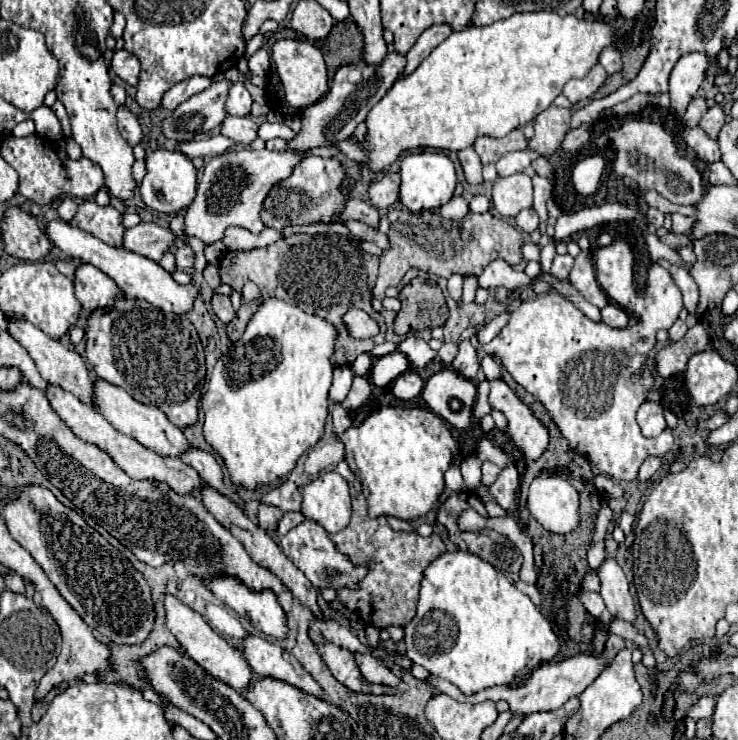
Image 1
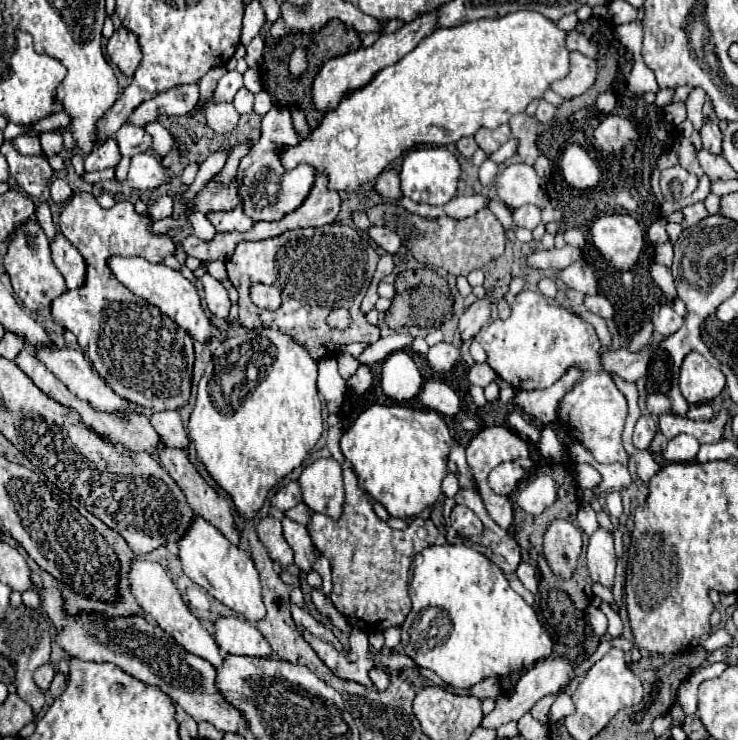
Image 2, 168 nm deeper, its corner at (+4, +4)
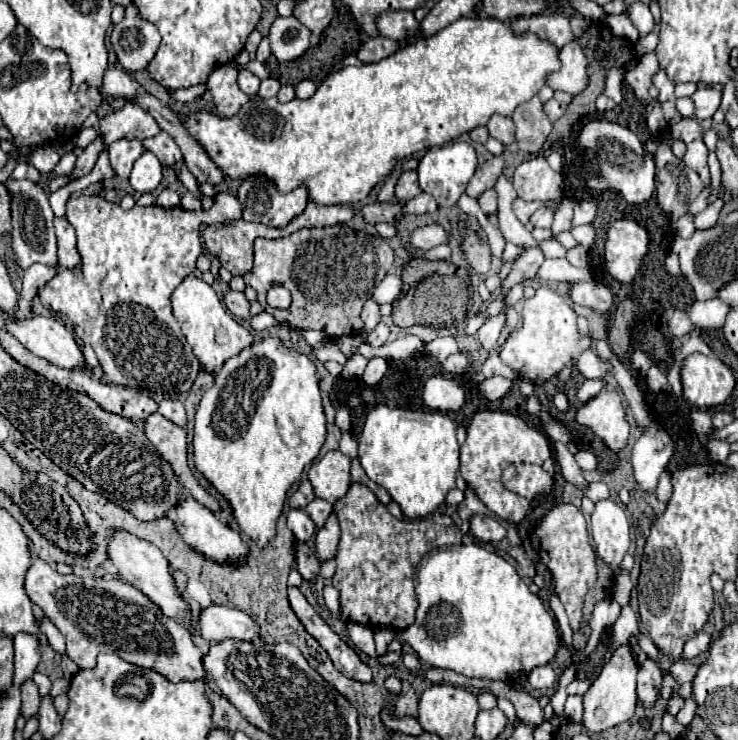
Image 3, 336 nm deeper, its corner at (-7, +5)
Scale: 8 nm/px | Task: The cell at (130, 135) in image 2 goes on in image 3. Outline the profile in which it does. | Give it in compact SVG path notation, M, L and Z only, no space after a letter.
M159 132L153 138L145 138L141 144L145 150L153 152L167 166L173 166L177 160L181 160L181 150L167 132Z

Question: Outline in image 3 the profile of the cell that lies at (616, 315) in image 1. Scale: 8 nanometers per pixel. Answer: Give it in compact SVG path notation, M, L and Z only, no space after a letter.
M593 282L571 284L569 296L571 296L571 300L575 304L593 308L593 310L597 310L601 314L607 314L611 310L611 306L613 306L613 294L603 284L593 284Z

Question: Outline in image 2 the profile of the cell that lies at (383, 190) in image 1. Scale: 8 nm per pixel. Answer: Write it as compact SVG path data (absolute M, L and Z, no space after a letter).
M388 169L388 171L382 171L376 179L376 187L374 187L382 197L386 199L392 199L396 201L398 197L402 197L402 191L400 191L400 175L398 171L394 169Z

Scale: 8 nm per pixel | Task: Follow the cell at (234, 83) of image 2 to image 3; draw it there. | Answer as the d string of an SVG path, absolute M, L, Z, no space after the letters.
M239 70L237 84L239 84L239 88L241 88L247 96L255 96L255 94L257 94L257 90L259 90L261 80L259 80L255 74L251 74L249 70Z

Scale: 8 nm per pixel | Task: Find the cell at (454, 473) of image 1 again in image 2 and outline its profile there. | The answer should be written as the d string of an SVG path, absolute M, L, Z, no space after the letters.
M448 473L446 479L442 481L442 493L444 493L446 497L454 497L454 495L458 493L458 489L460 489L458 479L456 479L452 473Z

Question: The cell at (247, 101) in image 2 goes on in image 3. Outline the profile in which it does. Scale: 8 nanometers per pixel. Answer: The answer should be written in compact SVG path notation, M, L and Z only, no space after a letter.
M267 78L267 80L261 82L261 88L259 88L257 96L259 98L273 98L277 92L279 92L279 82L273 80L273 78Z

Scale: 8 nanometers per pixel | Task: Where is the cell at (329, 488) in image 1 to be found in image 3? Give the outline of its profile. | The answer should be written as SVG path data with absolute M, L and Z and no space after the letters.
M339 450L327 452L323 458L313 462L309 468L309 482L313 484L315 496L327 500L329 504L343 498L351 486L349 466L351 460Z

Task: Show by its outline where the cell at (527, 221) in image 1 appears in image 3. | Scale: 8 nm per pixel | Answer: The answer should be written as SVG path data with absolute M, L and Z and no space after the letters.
M539 208L533 216L531 216L531 224L535 228L551 228L551 222L553 222L553 212L549 208Z

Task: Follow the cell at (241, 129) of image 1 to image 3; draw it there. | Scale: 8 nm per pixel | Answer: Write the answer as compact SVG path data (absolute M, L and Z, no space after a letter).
M225 64L215 68L207 82L207 90L213 96L213 104L223 118L235 116L241 110L241 106L249 100L249 96L239 90L235 80L237 80L237 68Z

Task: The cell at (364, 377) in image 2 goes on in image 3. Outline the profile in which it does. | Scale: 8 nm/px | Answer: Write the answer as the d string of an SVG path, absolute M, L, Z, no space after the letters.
M371 358L365 368L363 382L367 386L377 386L381 382L381 378L385 376L385 370L387 370L387 362L383 358Z

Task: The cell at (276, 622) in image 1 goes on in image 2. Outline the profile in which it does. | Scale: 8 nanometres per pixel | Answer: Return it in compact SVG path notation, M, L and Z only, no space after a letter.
M194 515L190 527L178 541L178 551L184 573L202 589L206 589L214 599L244 615L248 621L258 621L264 617L266 607L262 603L258 571L246 549L230 543L216 527L212 527L200 515Z

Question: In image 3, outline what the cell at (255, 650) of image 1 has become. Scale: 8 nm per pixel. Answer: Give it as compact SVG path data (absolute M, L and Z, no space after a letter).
M209 606L199 616L199 632L209 642L223 642L227 638L241 640L241 642L253 642L261 638L259 626L241 610L233 610L227 606Z

